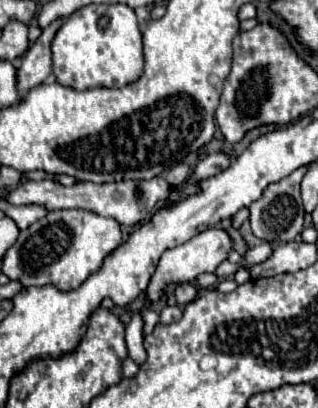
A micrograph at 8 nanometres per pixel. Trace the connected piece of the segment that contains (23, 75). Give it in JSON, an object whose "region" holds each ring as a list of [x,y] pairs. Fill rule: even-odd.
{"region":[[[57,18],[47,28],[43,28],[41,36],[23,54],[21,66],[17,72],[17,86],[21,94],[43,84],[45,78],[51,74],[51,42],[61,24],[63,24],[63,18]]]}

